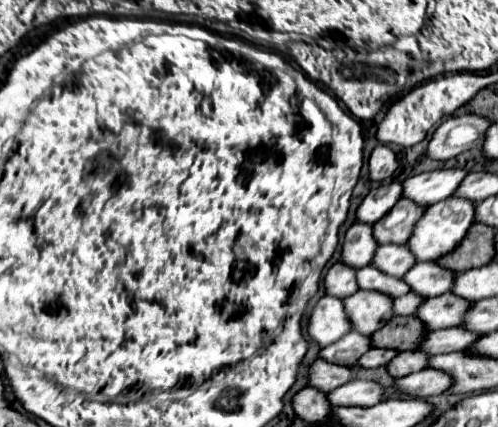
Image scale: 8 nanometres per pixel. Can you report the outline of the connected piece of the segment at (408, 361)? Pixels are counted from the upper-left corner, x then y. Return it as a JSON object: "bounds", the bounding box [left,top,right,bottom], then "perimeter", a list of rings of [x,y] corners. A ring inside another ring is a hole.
{"bounds":[387,351,431,377],"perimeter":[[[403,351],[387,365],[387,369],[393,377],[405,377],[405,375],[417,373],[421,369],[427,369],[429,359],[431,359],[431,355],[423,353],[423,351]]]}

